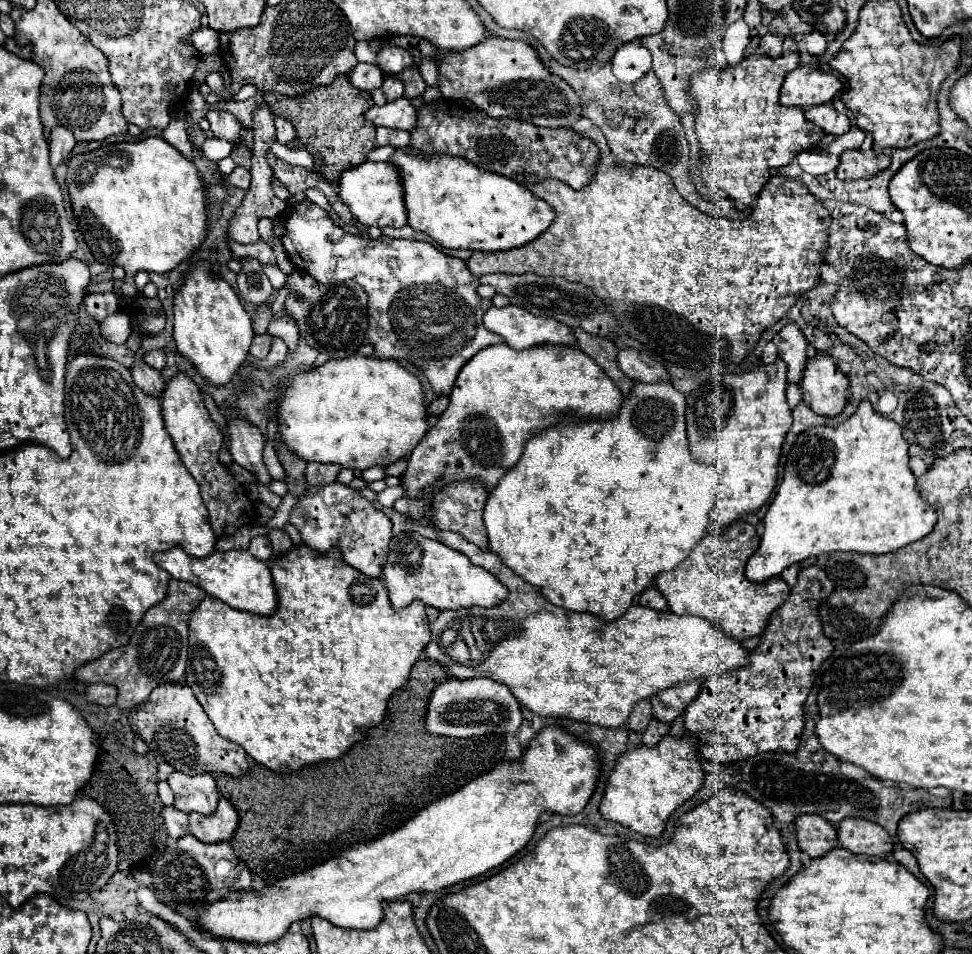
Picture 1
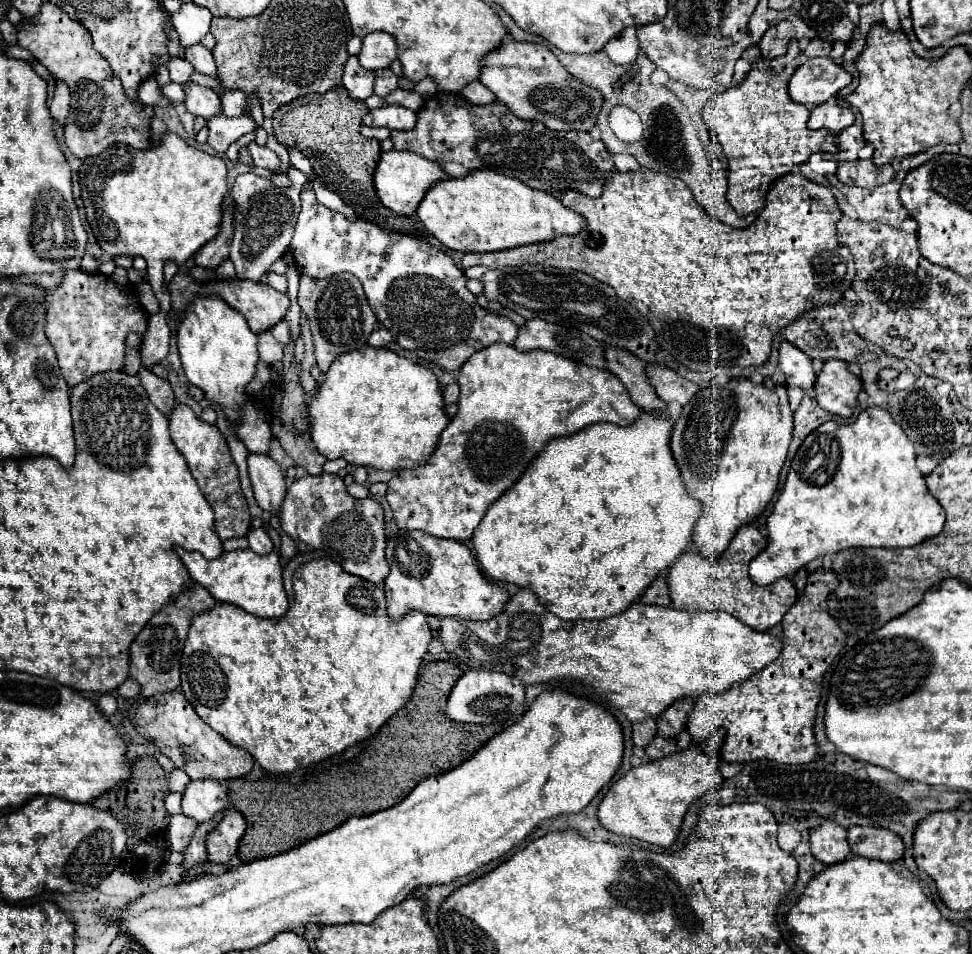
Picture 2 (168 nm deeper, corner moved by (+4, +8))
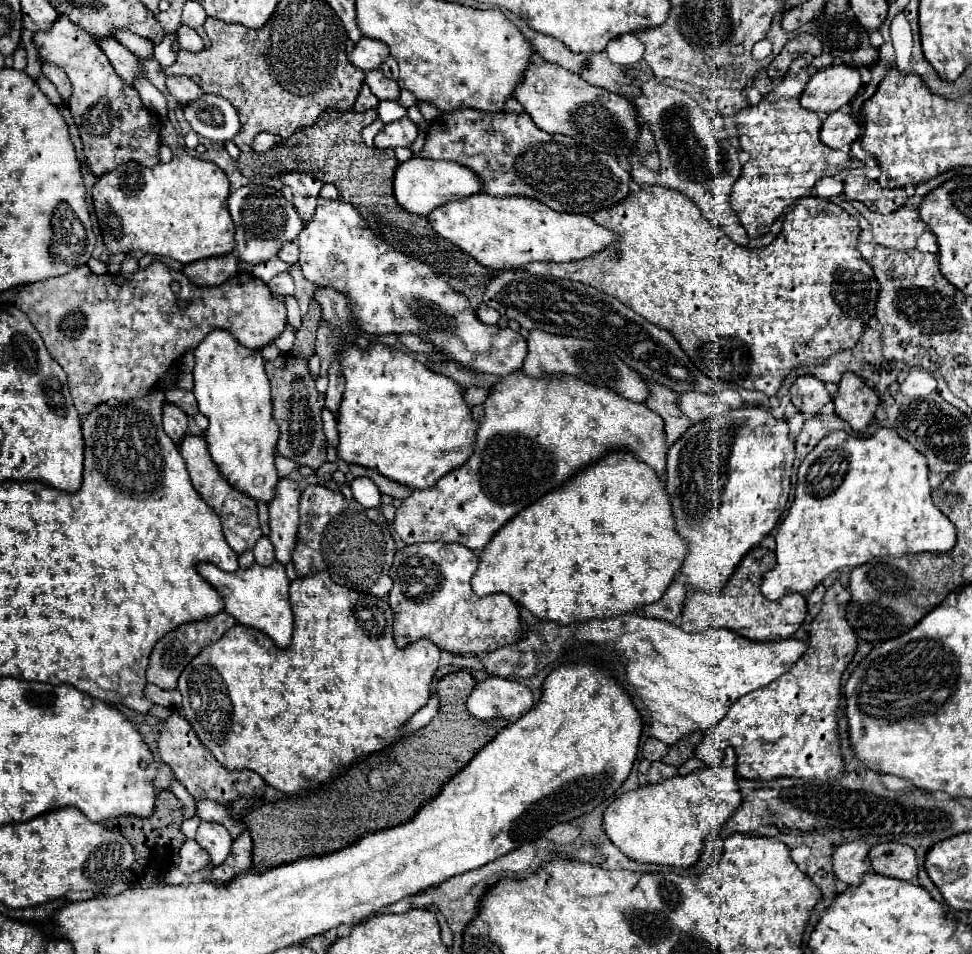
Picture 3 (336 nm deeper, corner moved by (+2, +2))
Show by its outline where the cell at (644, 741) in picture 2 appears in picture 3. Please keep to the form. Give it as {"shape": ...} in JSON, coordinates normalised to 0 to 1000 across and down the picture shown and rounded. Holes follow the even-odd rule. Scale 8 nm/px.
{"shape":[[[667,774],[663,784],[660,784],[660,795],[673,799],[673,797],[681,797],[681,792],[687,788],[687,780],[675,776],[675,774]]]}

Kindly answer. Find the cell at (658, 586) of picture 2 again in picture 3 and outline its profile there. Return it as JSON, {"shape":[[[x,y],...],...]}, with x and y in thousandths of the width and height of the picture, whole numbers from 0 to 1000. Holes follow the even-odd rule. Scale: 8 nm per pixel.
{"shape":[[[693,608],[687,614],[685,623],[677,631],[671,631],[671,633],[663,635],[663,644],[669,646],[669,648],[679,648],[679,650],[693,652],[700,646],[700,642],[702,642],[704,627],[706,627],[704,612],[700,612],[698,608]]]}

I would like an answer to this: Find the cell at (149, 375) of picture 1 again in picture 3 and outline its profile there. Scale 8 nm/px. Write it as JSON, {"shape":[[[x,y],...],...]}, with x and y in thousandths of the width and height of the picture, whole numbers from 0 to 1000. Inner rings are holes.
{"shape":[[[175,421],[169,423],[169,430],[167,430],[167,432],[169,432],[169,434],[167,434],[169,451],[171,451],[171,455],[183,465],[185,459],[191,455],[191,434],[189,434],[183,426],[179,426],[179,423],[175,423]]]}

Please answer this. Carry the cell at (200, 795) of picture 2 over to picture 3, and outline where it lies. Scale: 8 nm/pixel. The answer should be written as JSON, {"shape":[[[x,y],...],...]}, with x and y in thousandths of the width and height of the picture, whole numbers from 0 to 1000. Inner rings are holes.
{"shape":[[[206,862],[202,872],[202,883],[216,893],[218,906],[228,906],[237,893],[239,876],[224,862]]]}

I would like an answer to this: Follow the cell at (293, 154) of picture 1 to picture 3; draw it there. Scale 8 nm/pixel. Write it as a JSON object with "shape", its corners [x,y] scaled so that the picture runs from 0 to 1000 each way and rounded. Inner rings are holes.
{"shape":[[[208,101],[204,107],[189,111],[189,122],[206,145],[214,145],[218,149],[241,147],[247,138],[245,119],[228,101]]]}

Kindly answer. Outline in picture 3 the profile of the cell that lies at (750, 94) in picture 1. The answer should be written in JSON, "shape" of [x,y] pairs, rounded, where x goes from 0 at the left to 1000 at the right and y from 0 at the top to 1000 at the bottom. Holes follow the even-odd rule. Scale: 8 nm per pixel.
{"shape":[[[827,59],[815,63],[809,80],[786,101],[778,111],[770,111],[755,119],[761,155],[772,161],[761,187],[751,203],[751,218],[761,226],[763,237],[772,249],[784,247],[792,241],[794,233],[821,208],[829,205],[846,184],[856,184],[868,176],[887,174],[881,166],[866,157],[858,157],[844,149],[844,122],[821,109],[825,92],[833,84],[831,65]]]}

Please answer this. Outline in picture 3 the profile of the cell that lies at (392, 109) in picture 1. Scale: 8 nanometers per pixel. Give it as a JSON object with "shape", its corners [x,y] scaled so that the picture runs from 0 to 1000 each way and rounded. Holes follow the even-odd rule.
{"shape":[[[416,122],[412,126],[399,128],[395,130],[395,134],[385,143],[385,153],[387,155],[409,155],[409,153],[418,153],[422,155],[422,151],[428,147],[428,130]]]}

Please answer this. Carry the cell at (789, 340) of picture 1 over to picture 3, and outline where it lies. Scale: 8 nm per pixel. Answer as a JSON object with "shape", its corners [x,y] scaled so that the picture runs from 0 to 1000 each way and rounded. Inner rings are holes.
{"shape":[[[827,392],[819,396],[819,403],[815,403],[813,407],[815,411],[815,421],[817,426],[827,432],[829,436],[842,434],[846,430],[848,423],[852,423],[856,419],[856,413],[848,407],[846,400],[842,400],[840,394],[835,392]]]}

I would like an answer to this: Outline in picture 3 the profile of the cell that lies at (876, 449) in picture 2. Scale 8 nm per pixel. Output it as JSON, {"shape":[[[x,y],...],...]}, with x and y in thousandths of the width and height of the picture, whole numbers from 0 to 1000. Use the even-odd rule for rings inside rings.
{"shape":[[[903,449],[897,457],[877,457],[856,453],[827,480],[821,491],[817,526],[800,551],[798,560],[798,593],[784,604],[784,623],[800,629],[807,623],[821,621],[829,625],[858,597],[874,597],[897,585],[930,583],[944,579],[975,579],[984,570],[981,549],[959,528],[955,507],[953,480],[932,465],[918,449]]]}

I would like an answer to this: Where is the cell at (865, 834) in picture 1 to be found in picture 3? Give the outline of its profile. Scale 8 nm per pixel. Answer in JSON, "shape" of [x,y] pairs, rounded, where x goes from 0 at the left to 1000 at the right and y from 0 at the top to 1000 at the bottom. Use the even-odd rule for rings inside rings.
{"shape":[[[924,883],[901,885],[895,889],[893,899],[895,899],[897,912],[909,918],[938,922],[944,914],[942,893],[932,885],[924,885]]]}

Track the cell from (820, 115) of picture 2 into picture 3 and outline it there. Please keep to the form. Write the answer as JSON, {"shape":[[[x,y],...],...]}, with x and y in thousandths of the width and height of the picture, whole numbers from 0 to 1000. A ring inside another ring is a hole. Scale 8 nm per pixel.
{"shape":[[[856,117],[846,126],[846,138],[844,138],[844,147],[854,153],[854,155],[868,155],[874,153],[881,145],[885,143],[885,132],[883,128],[877,126],[874,119],[870,117]]]}

